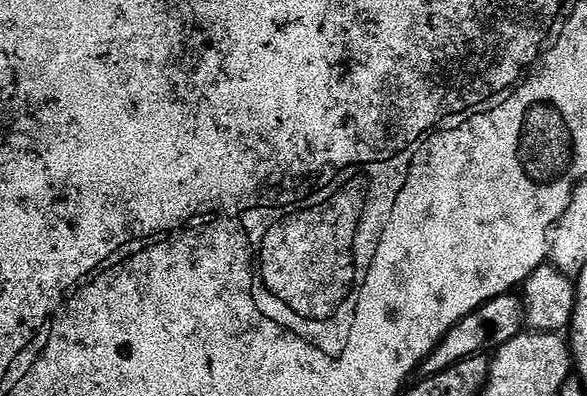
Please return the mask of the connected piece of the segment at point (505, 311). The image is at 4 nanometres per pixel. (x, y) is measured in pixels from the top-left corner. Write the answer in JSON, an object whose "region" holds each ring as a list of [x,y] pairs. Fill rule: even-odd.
{"region":[[[511,292],[501,294],[461,318],[461,322],[457,322],[446,332],[441,342],[437,342],[434,350],[420,362],[418,379],[427,380],[430,376],[441,374],[441,370],[449,370],[449,366],[470,356],[494,353],[495,349],[505,346],[505,342],[513,342],[513,338],[517,338],[524,328],[522,299]]]}

